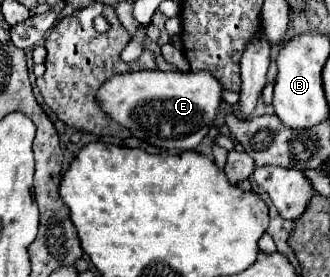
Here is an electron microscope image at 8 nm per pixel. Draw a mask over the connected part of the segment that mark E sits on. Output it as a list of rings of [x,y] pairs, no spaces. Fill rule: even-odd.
[[[137,71],[115,75],[105,81],[97,93],[101,107],[111,119],[131,129],[131,133],[161,149],[195,149],[211,123],[215,123],[221,103],[223,85],[205,71]]]

